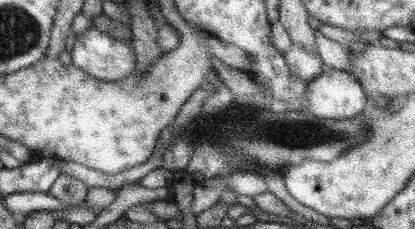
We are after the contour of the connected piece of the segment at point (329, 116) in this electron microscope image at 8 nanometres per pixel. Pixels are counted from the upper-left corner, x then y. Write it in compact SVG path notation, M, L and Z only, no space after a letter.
M345 70L314 77L305 88L305 112L326 120L343 119L363 114L367 96L359 80Z

